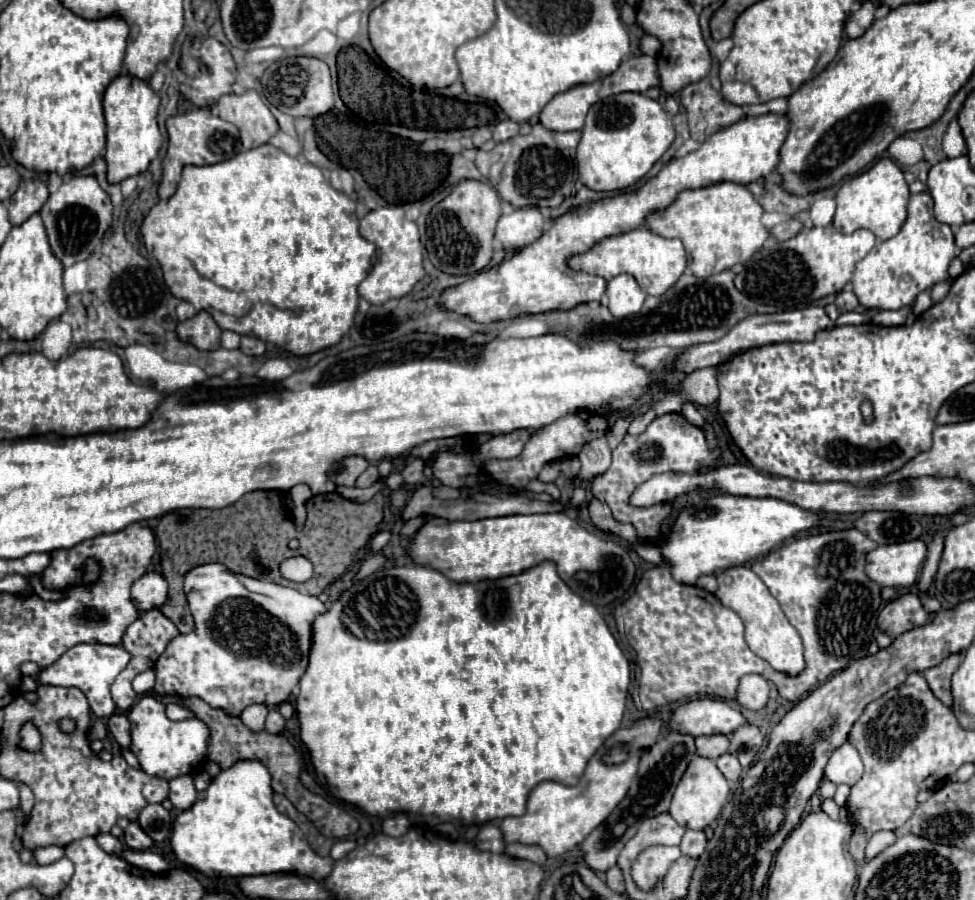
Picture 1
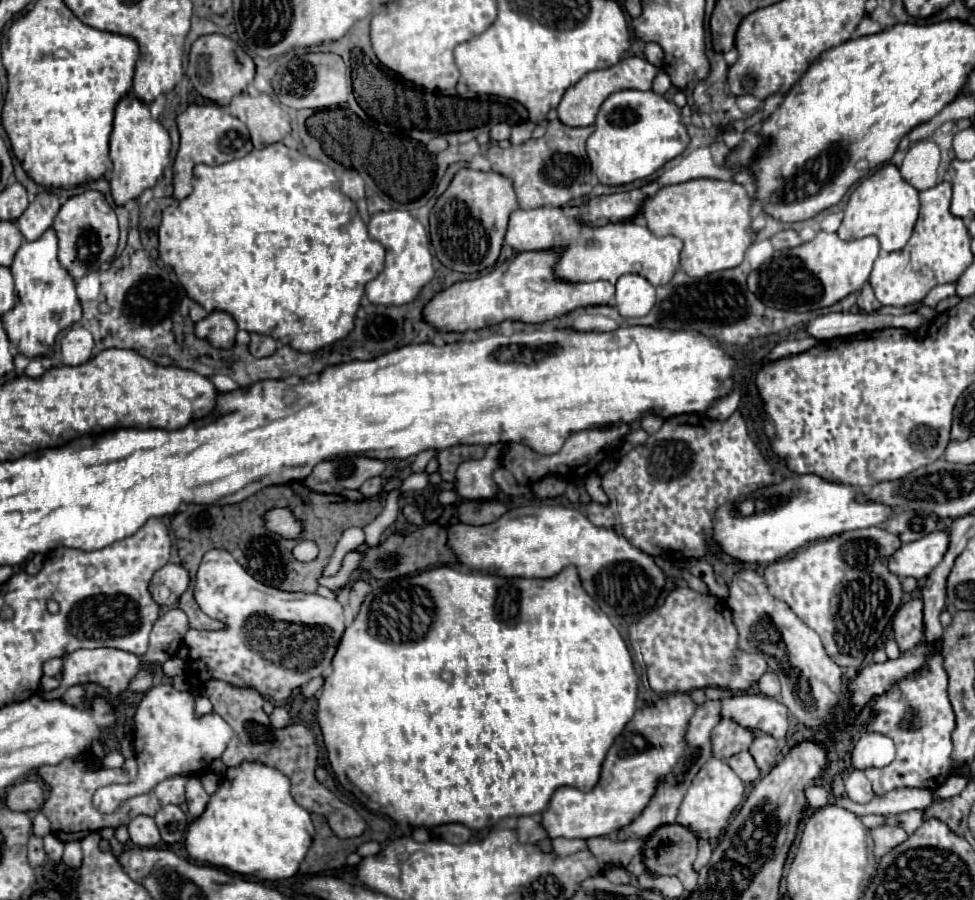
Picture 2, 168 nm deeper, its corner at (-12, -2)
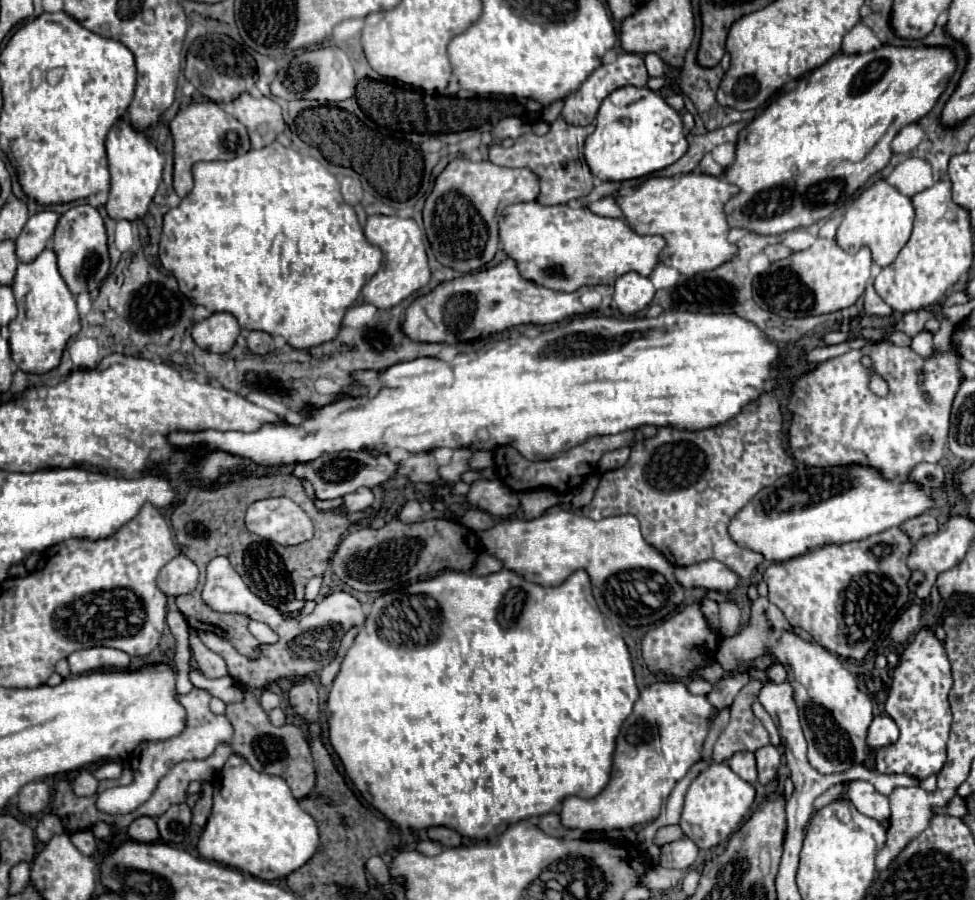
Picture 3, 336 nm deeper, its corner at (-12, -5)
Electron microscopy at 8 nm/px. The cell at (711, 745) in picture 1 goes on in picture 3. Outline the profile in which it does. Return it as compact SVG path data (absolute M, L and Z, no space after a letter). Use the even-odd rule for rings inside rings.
M758 680L748 682L730 706L730 722L714 744L714 762L726 762L734 752L754 752L770 742L766 728L752 714L752 702L756 700L762 684Z

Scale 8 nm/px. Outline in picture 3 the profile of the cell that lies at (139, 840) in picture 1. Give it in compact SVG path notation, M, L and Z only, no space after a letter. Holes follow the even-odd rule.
M140 816L138 820L134 820L128 826L128 836L138 842L158 842L160 840L156 820L150 816Z

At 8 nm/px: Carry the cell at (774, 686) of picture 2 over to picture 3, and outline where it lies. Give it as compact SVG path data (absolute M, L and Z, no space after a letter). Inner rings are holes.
M780 664L770 666L766 674L768 674L768 680L774 682L774 684L782 684L782 682L786 680L786 670L784 670L784 666L780 666Z

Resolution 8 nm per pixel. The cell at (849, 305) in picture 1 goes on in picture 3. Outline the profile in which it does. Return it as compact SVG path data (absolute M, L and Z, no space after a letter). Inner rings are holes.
M868 284L866 286L866 294L864 294L864 312L868 316L890 316L892 308L876 294L874 286Z

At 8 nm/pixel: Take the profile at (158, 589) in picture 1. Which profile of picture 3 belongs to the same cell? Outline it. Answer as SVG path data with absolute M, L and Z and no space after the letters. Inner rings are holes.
M180 554L160 570L156 584L166 596L188 594L198 584L198 568L194 566L192 560Z

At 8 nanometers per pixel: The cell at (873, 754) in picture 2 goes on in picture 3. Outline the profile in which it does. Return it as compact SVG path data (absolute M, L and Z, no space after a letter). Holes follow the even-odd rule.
M886 714L882 716L876 716L868 728L868 736L866 736L866 744L872 748L872 750L878 750L878 748L886 748L890 744L894 744L898 740L898 726L894 724L894 720Z

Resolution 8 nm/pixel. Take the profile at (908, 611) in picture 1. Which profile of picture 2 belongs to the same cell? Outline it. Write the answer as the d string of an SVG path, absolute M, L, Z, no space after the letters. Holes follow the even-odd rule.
M912 599L912 601L904 603L898 609L898 613L894 615L892 629L894 629L896 643L898 643L902 653L912 649L912 647L916 647L918 643L922 643L922 639L924 639L922 601L920 599Z

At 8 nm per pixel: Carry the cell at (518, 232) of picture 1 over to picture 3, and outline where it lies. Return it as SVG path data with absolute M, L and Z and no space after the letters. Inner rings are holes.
M522 202L504 208L500 244L518 262L518 270L526 280L550 290L574 292L582 286L614 284L626 272L650 276L660 264L660 250L666 246L666 240L662 236L640 236L624 220L596 216L588 208Z

